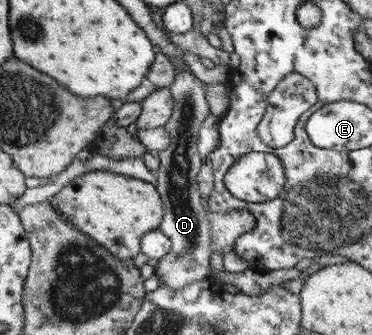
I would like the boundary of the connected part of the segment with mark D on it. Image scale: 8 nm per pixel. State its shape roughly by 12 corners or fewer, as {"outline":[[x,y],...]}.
{"outline":[[179,68],[169,136],[154,174],[158,230],[154,273],[181,287],[210,276],[209,224],[197,193],[205,83]]}

